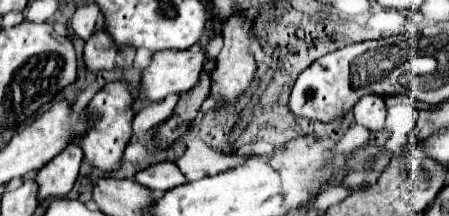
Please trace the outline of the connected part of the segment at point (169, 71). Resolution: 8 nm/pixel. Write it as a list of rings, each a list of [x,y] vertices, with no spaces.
[[[171,52],[153,54],[149,68],[143,70],[141,90],[151,102],[163,100],[167,94],[185,94],[195,88],[205,64],[205,52]]]

